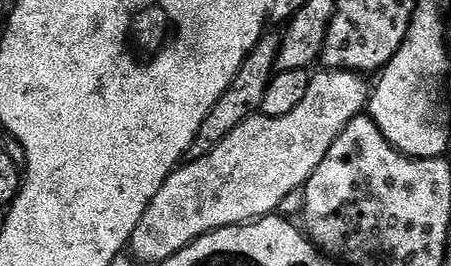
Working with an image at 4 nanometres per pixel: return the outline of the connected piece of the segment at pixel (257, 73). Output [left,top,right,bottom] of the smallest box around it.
[188,30,282,160]

